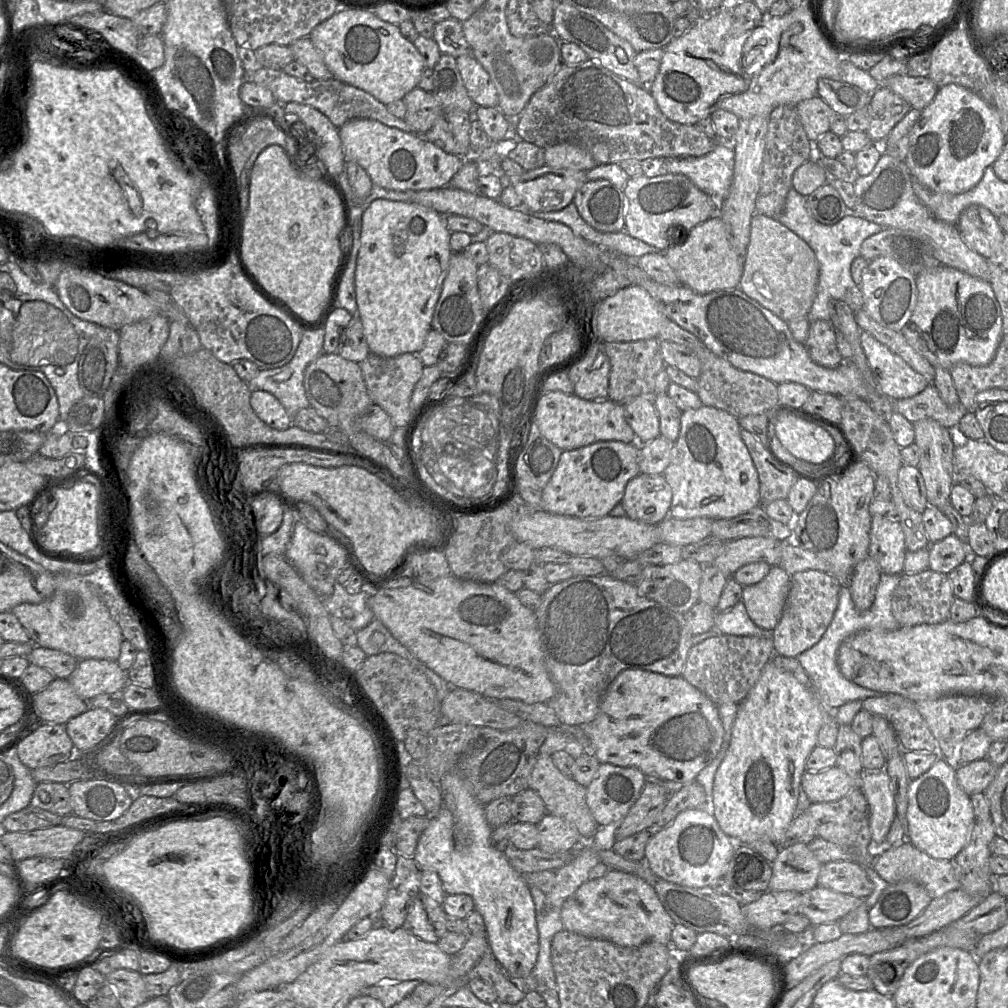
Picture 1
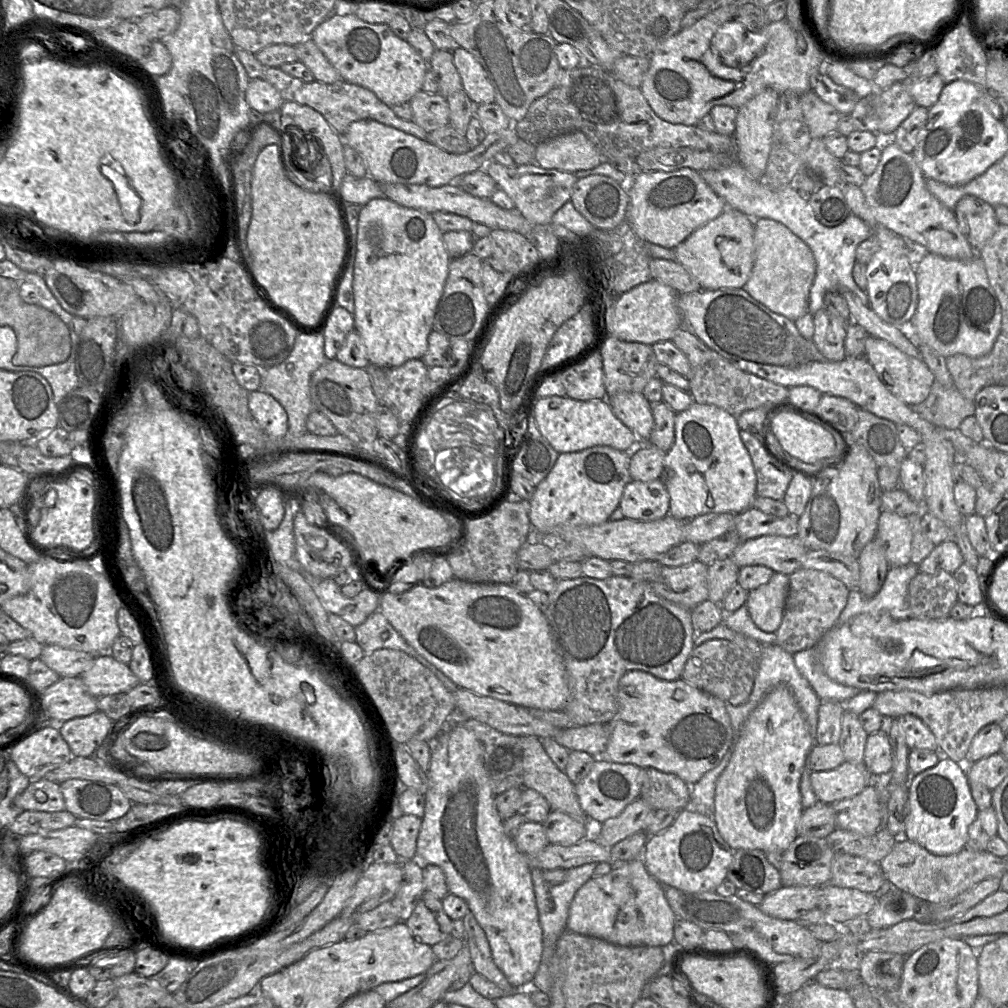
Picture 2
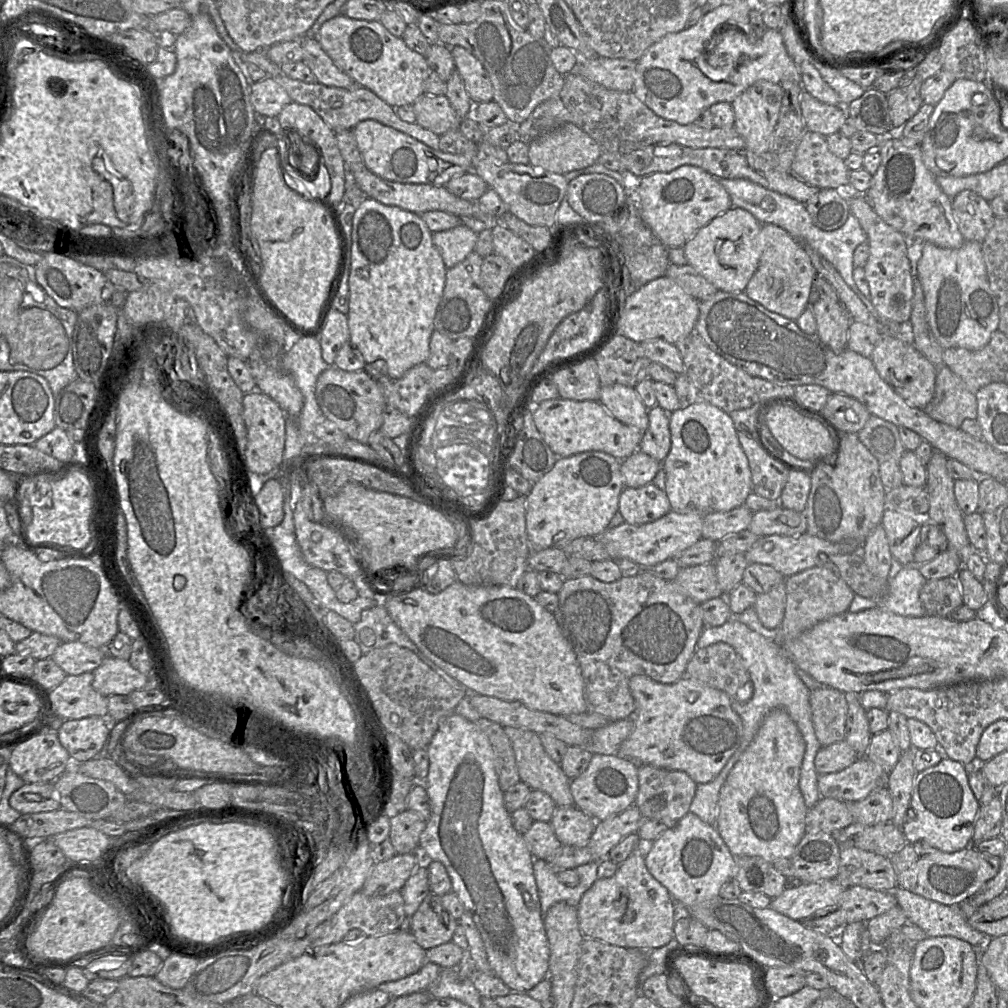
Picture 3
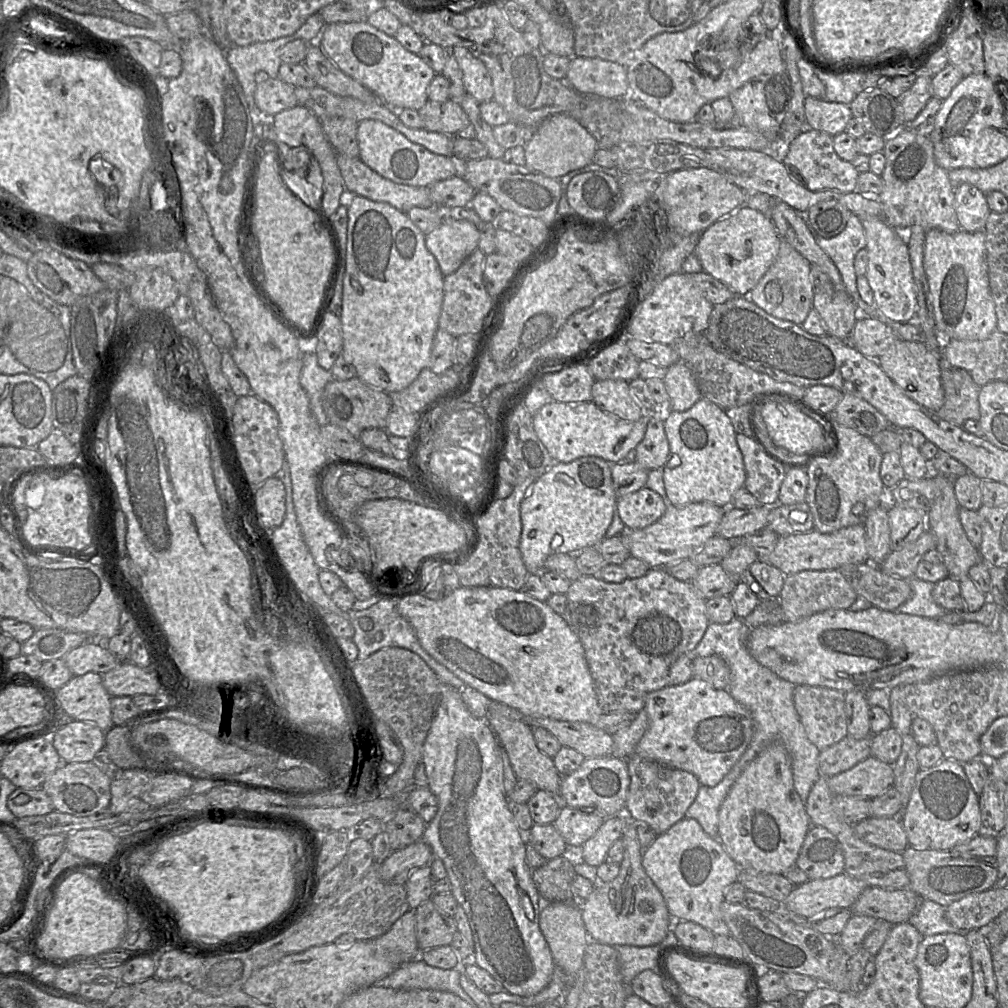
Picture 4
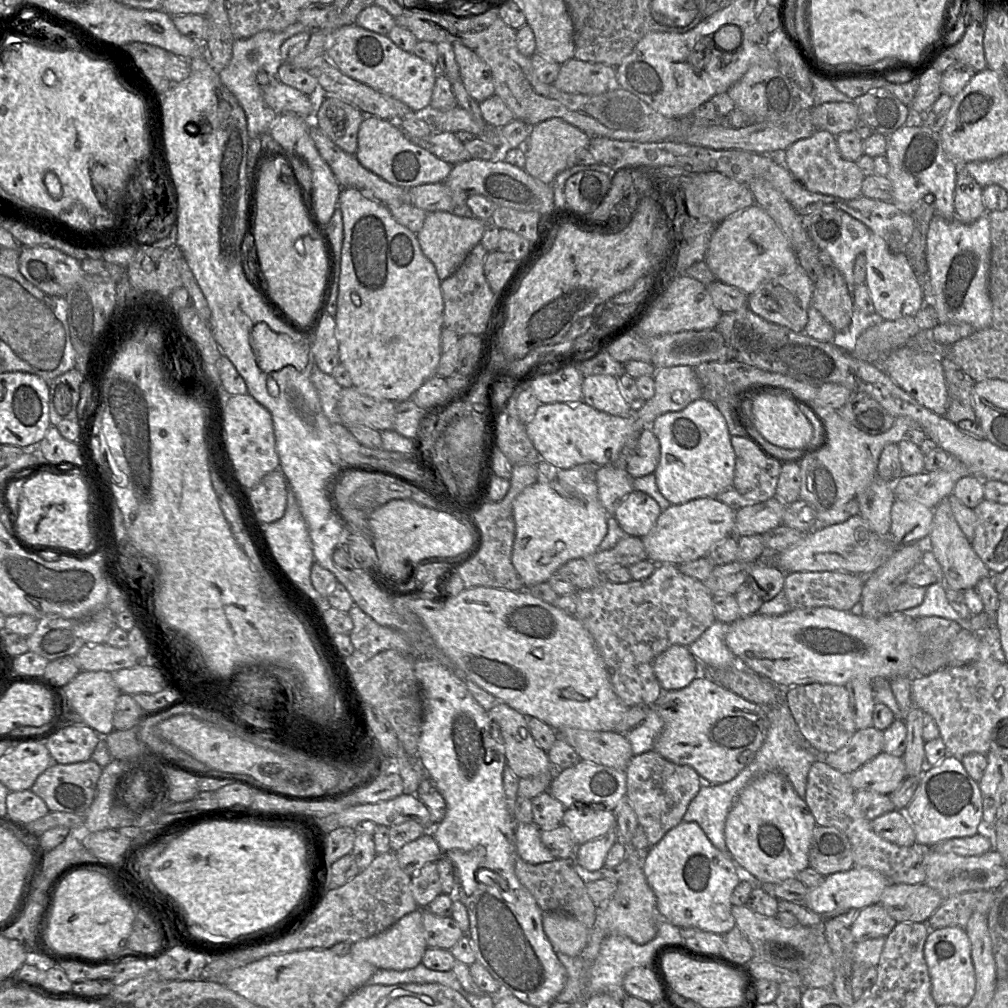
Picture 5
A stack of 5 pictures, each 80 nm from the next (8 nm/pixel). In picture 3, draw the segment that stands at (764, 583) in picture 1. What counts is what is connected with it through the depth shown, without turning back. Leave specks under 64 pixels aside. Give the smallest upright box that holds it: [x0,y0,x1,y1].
[753,580,786,629]

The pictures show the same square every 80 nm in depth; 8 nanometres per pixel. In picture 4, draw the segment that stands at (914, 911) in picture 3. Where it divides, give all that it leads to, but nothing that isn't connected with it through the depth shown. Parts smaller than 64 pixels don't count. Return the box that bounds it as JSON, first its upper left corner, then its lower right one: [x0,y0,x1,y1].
[908,899,967,937]

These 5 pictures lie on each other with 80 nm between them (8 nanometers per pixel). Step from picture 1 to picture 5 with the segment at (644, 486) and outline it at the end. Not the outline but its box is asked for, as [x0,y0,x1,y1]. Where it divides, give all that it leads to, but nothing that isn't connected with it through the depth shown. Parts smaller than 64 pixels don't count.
[614,491,661,538]

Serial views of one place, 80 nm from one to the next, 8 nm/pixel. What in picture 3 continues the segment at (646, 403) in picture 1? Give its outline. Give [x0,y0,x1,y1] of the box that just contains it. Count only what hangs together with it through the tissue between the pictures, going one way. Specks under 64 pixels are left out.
[599,384,648,432]

